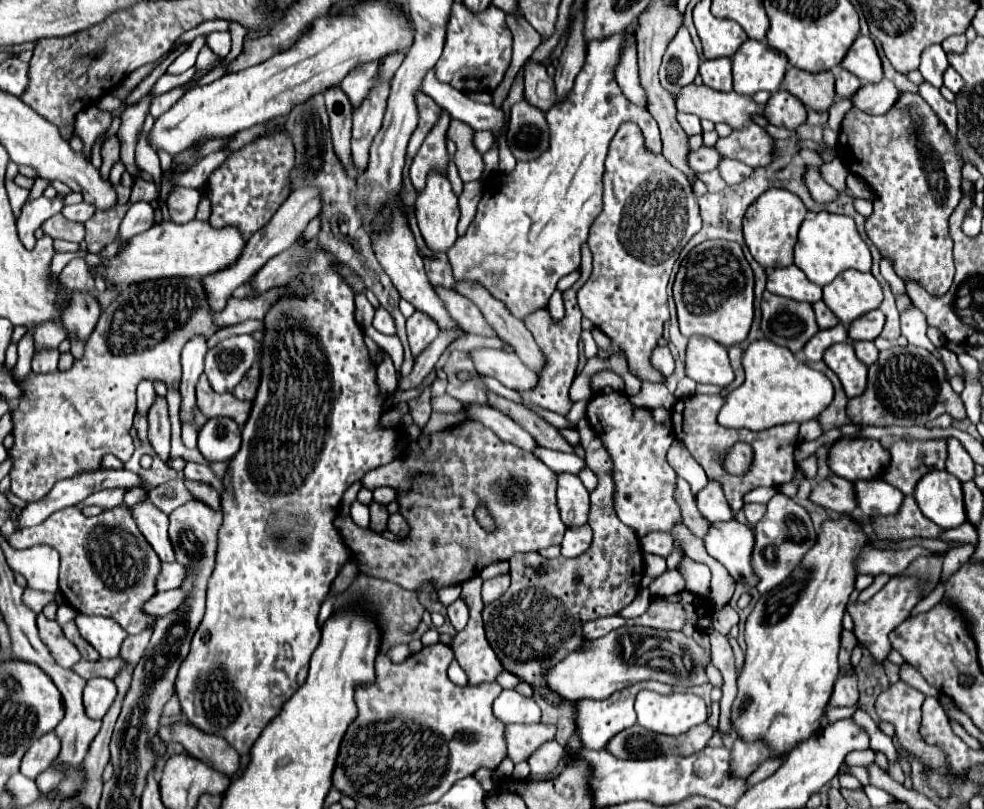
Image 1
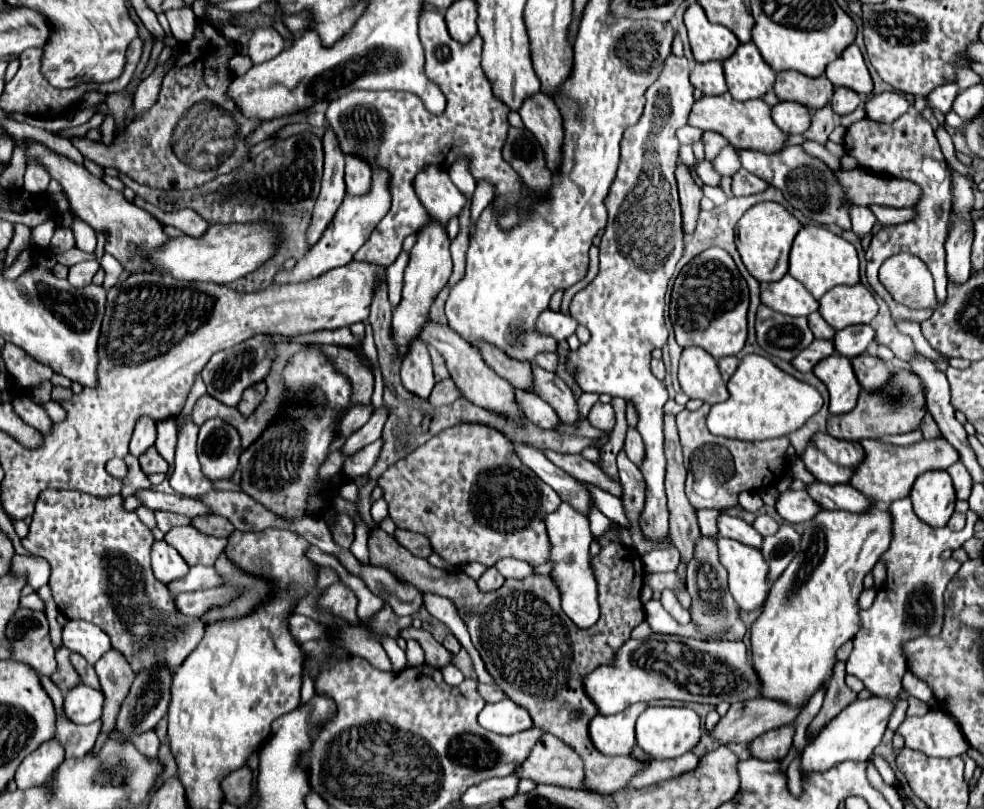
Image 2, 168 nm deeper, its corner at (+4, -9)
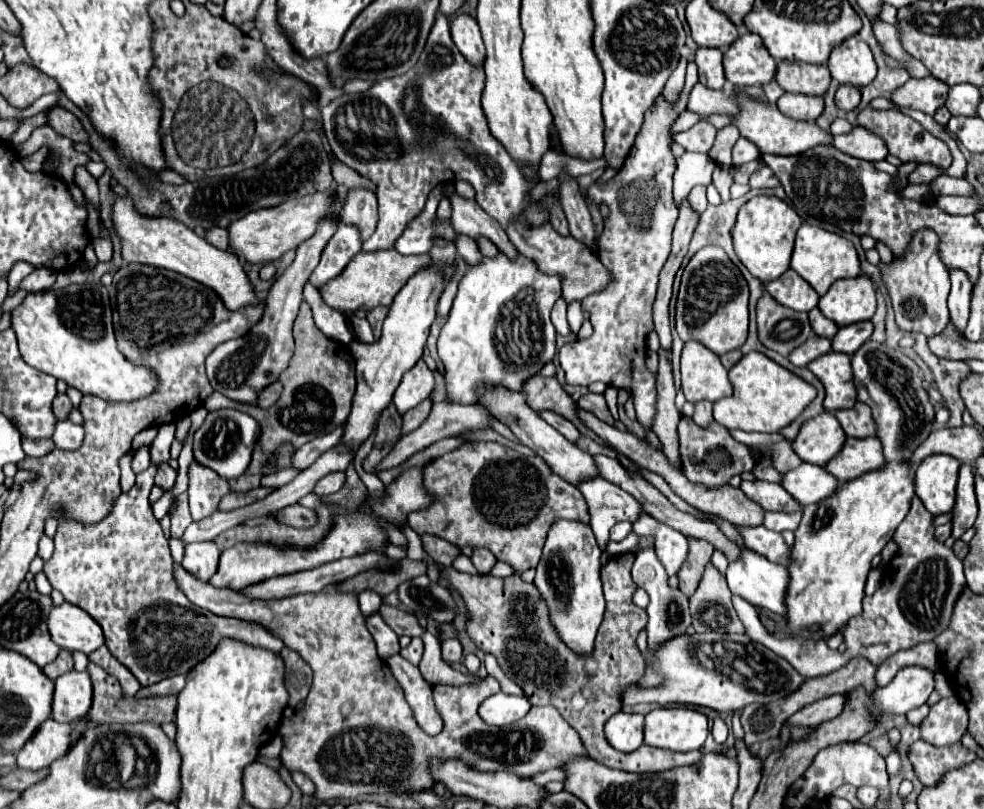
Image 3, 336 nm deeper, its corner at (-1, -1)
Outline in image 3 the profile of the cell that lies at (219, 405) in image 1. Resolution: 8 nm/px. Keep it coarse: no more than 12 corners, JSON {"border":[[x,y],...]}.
{"border":[[307,303],[293,325],[295,353],[269,411],[225,399],[257,419],[257,445],[299,449],[347,421],[357,387],[347,345],[315,327]]}

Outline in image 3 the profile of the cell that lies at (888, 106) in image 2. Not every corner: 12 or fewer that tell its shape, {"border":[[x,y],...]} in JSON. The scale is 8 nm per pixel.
{"border":[[909,79],[889,97],[929,115],[945,105],[947,85]]}

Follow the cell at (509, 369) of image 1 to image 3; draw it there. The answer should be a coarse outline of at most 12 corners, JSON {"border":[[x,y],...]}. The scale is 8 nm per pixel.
{"border":[[541,411],[541,417],[569,441],[577,441],[577,427],[563,415]]}

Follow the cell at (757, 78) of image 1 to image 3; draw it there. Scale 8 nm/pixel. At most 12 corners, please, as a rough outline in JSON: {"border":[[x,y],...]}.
{"border":[[755,33],[723,55],[735,87],[761,87],[775,77],[775,59]]}

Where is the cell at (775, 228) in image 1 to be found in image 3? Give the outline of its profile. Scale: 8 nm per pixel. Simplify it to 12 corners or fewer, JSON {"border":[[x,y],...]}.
{"border":[[779,197],[747,201],[733,227],[763,283],[789,269],[801,217]]}

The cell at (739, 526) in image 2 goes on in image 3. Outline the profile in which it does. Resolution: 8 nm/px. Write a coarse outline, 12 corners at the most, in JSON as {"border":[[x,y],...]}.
{"border":[[763,525],[737,527],[743,543],[769,561],[789,563],[781,533]]}

